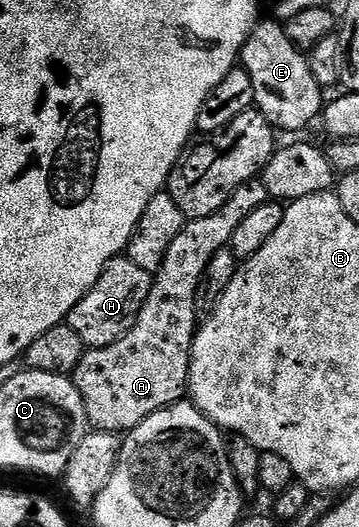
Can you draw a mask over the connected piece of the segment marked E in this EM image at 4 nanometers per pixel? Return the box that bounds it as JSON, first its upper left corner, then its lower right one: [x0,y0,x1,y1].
[240,19,324,133]

